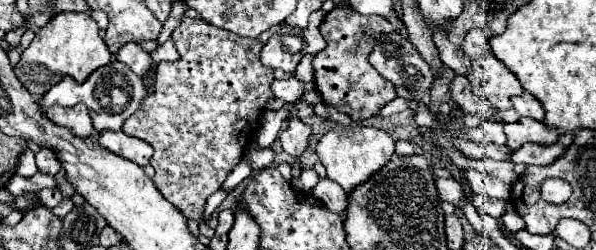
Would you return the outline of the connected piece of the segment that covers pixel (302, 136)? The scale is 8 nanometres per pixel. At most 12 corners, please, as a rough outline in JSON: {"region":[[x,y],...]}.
{"region":[[299,117],[287,121],[279,141],[285,153],[301,155],[311,127]]}

